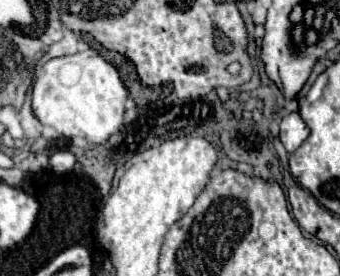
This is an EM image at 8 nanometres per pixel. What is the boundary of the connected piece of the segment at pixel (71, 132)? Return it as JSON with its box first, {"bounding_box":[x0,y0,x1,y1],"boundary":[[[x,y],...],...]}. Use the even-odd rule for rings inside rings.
{"bounding_box":[33,48,129,144],"boundary":[[[87,48],[73,56],[53,58],[43,66],[43,72],[33,86],[33,112],[41,124],[55,128],[65,138],[85,138],[93,144],[103,144],[119,130],[127,96],[129,92],[115,66]]]}

